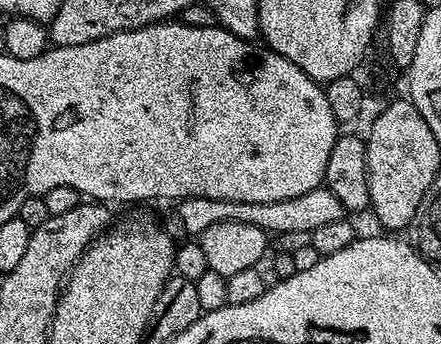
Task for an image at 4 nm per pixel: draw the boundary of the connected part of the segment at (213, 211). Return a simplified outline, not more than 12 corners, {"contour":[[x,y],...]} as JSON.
{"contour":[[326,185],[293,200],[178,203],[184,235],[218,222],[268,235],[314,232],[345,217]]}

